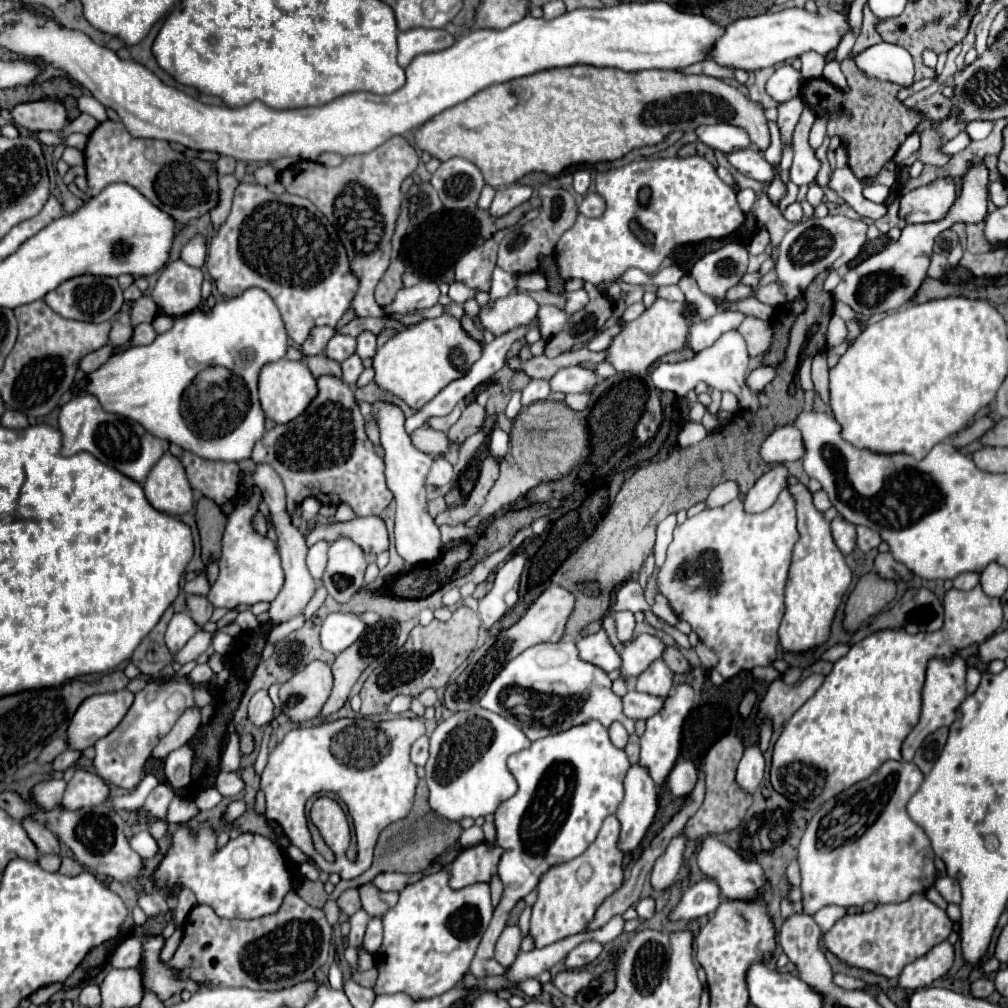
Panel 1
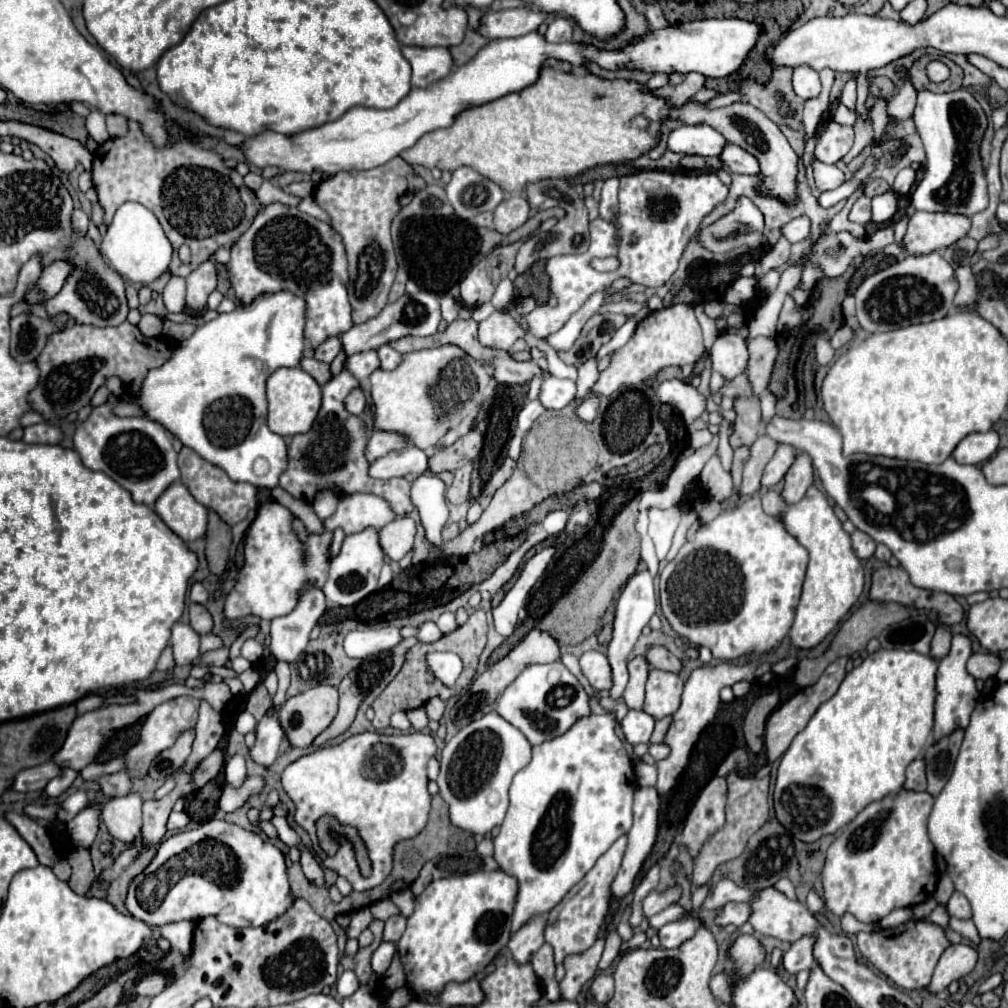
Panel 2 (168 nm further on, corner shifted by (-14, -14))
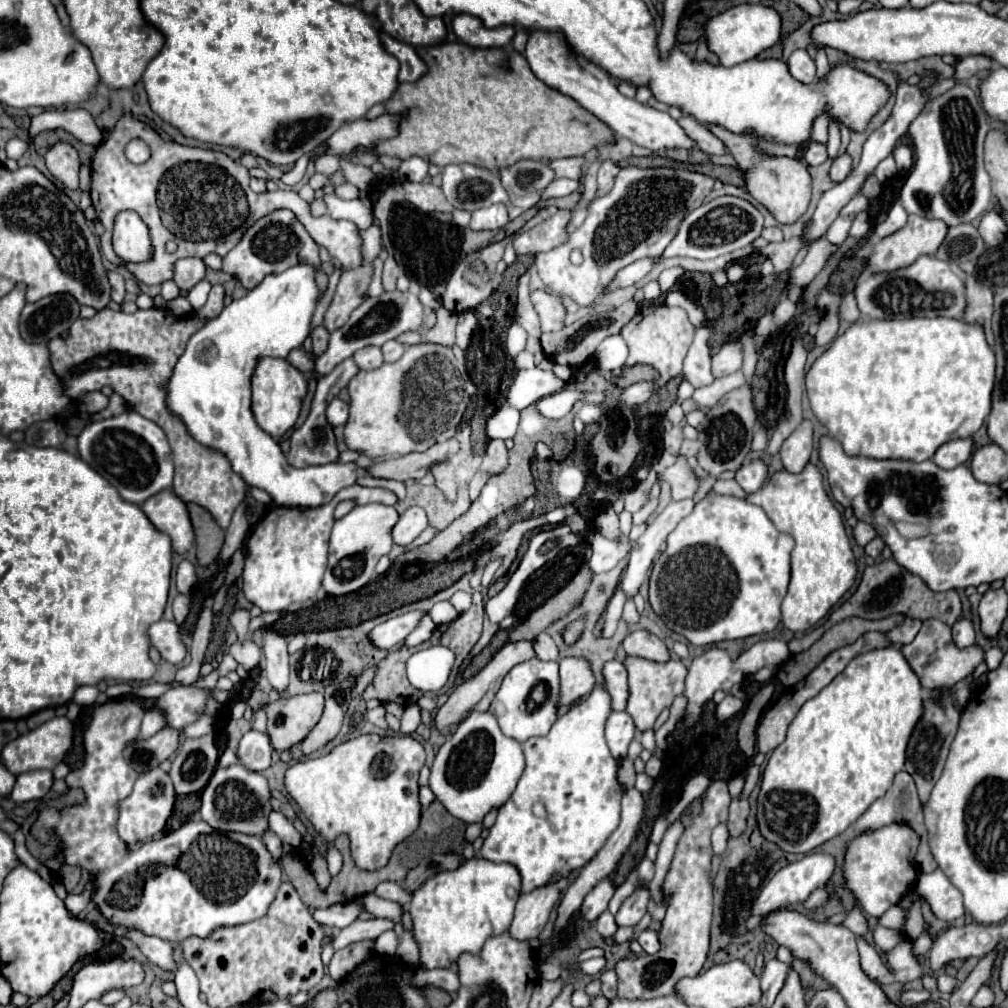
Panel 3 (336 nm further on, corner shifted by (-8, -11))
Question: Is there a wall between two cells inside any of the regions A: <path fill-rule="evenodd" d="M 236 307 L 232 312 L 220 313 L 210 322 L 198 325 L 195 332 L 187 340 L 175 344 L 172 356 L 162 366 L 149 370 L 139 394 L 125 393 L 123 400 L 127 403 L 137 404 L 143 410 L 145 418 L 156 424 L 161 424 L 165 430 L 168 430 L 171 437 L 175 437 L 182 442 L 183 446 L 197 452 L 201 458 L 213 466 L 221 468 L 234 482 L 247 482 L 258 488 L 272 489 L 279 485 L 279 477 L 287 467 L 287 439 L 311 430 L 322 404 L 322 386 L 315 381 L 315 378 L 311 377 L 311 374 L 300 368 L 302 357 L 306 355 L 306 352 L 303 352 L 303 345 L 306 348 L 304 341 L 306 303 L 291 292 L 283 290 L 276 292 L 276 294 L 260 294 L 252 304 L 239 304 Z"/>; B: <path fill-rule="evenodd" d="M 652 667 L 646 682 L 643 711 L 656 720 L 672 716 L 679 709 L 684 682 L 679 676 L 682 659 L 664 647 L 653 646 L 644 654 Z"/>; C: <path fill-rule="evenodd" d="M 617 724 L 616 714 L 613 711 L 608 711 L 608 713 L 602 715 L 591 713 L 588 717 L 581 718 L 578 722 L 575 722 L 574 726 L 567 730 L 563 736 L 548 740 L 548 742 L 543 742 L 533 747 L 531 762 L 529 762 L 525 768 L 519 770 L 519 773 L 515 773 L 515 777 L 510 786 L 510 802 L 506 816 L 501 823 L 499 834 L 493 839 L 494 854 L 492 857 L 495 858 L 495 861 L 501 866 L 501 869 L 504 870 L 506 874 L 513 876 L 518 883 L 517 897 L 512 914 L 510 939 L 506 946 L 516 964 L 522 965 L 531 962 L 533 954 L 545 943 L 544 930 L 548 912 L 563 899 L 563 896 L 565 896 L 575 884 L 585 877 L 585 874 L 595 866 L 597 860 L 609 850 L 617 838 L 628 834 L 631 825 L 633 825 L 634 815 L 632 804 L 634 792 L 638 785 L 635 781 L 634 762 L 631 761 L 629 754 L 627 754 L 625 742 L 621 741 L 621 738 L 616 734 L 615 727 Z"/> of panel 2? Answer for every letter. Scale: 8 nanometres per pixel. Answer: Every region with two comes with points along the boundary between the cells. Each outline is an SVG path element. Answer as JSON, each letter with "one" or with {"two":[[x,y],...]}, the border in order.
{"A":{"two":[[299,367],[279,367],[265,382],[267,401],[266,421],[268,427],[287,438]]},"B":{"two":[[652,669],[658,668],[673,671],[678,675]]},"C":{"two":[[545,915],[535,915],[510,935]]}}

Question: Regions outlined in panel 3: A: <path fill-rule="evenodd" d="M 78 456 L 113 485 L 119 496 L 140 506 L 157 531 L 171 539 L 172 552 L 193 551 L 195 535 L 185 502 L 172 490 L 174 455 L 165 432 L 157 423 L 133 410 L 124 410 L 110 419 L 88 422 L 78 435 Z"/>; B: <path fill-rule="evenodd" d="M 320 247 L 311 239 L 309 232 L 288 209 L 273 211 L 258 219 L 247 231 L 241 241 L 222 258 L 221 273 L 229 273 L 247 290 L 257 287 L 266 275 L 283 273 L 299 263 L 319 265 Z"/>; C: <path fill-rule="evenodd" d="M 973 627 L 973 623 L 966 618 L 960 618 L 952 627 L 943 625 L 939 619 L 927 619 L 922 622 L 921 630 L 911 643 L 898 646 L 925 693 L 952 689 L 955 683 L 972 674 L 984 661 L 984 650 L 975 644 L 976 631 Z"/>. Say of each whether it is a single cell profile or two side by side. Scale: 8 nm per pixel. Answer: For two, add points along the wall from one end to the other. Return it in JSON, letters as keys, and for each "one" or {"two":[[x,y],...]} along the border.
{"A":{"two":[[171,488],[156,492],[139,505]]},"B":"one","C":{"two":[[952,627],[951,638],[957,646],[962,648],[975,645]]}}

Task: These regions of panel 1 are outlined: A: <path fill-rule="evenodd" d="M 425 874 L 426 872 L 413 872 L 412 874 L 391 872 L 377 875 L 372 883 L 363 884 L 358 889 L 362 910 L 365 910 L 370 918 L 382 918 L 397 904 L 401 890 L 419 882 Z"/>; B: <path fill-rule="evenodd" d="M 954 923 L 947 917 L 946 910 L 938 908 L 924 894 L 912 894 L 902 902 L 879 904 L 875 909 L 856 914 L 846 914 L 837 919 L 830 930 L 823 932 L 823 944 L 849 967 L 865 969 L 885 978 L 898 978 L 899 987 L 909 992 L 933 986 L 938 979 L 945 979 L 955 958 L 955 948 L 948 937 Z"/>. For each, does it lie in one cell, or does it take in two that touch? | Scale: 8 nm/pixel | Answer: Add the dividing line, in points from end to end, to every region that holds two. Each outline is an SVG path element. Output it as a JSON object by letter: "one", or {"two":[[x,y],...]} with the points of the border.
{"A":{"two":[[372,882],[383,891],[396,891],[399,893]]},"B":{"two":[[946,940],[933,945],[925,953],[911,961],[900,972],[898,977]]}}

